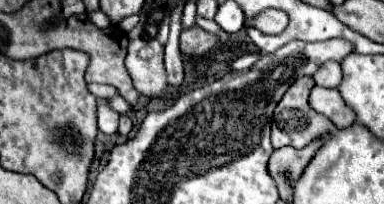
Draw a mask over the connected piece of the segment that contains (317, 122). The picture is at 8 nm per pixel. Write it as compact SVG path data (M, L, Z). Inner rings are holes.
M299 77L289 89L287 93L283 95L283 99L279 101L279 105L275 107L275 115L273 115L273 127L271 127L271 143L273 143L273 149L279 149L279 147L285 147L285 145L291 145L295 149L303 149L307 147L311 141L327 135L327 133L333 133L335 131L335 125L319 115L315 109L311 109L309 105L309 93L313 89L315 81L313 77Z

